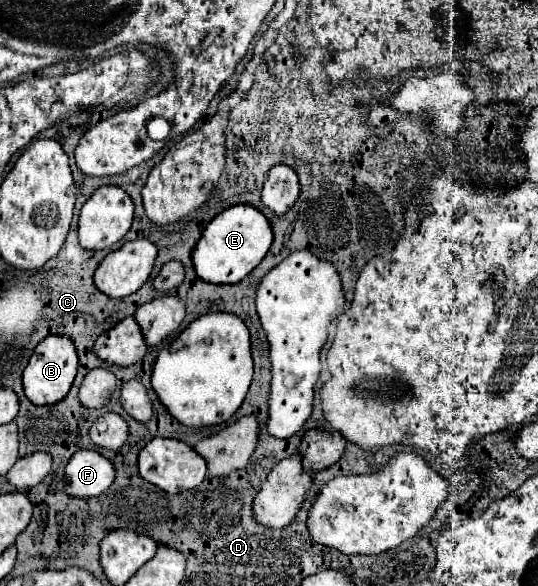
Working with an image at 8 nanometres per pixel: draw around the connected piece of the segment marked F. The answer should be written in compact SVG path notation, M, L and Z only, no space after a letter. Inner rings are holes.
M79 450L65 466L65 492L91 498L105 492L115 478L113 464L93 450Z

